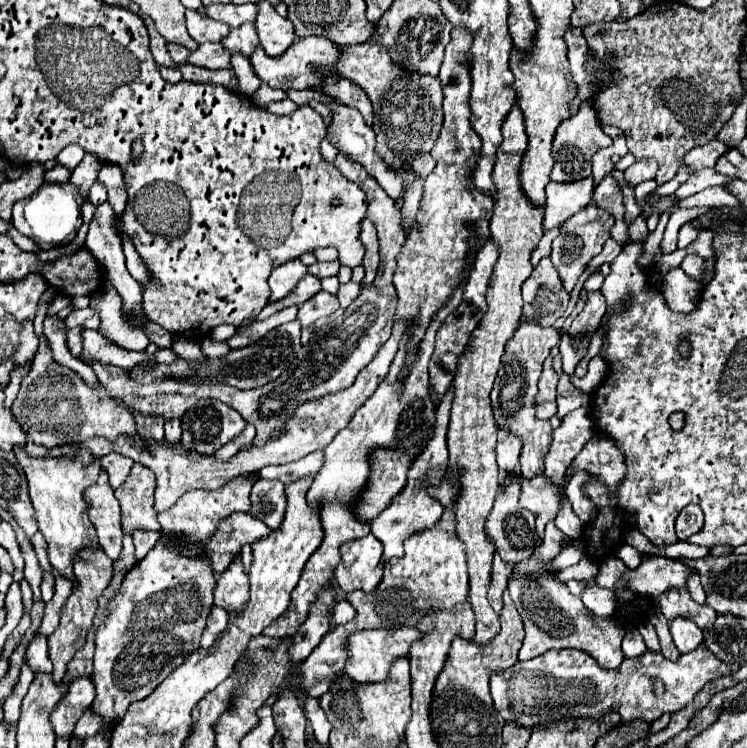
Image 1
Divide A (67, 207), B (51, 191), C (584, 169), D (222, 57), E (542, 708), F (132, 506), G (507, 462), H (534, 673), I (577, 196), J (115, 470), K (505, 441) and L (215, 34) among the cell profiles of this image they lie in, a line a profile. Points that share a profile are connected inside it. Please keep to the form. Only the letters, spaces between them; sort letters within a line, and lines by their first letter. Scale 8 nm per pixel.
A B
C
D
E H
F
G K
I
J
L

